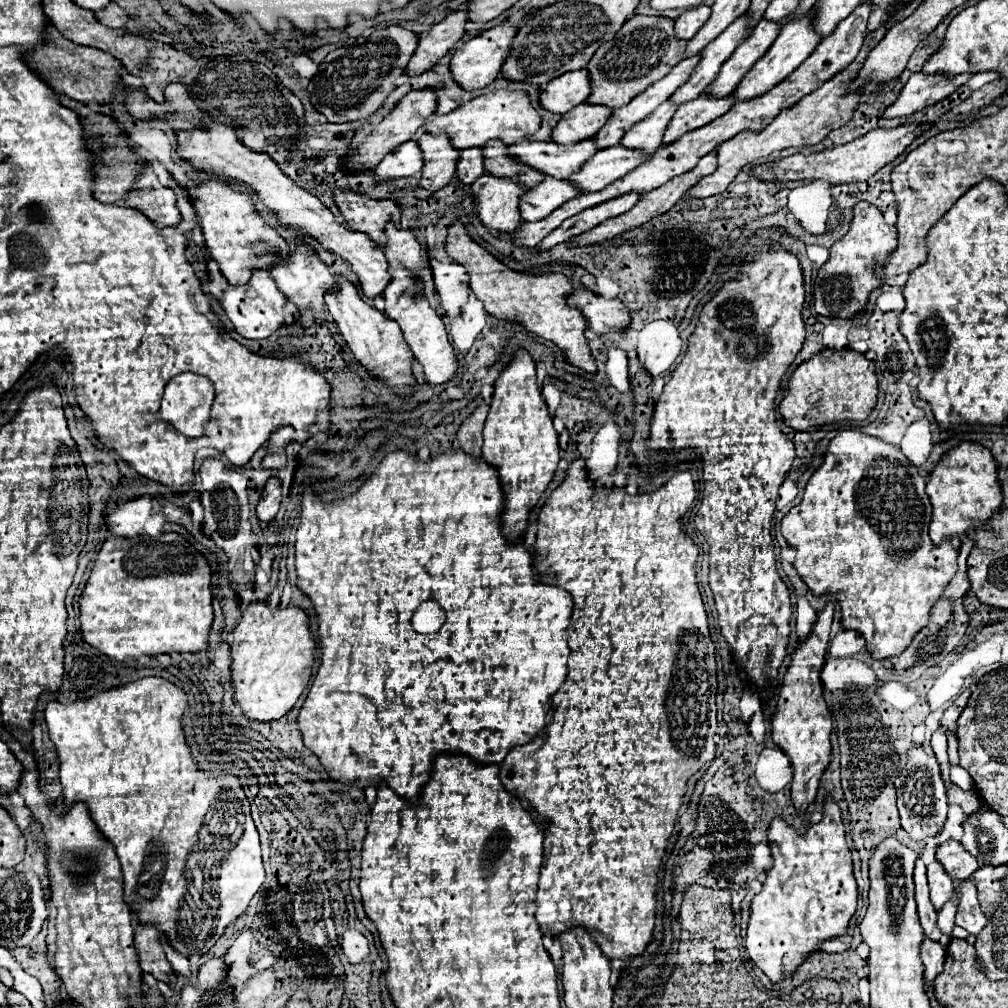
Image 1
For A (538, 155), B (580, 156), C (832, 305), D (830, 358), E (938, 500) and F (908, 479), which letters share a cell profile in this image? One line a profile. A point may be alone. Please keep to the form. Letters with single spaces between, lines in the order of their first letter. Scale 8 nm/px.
A B
C
D
E
F

